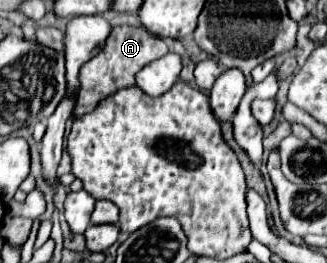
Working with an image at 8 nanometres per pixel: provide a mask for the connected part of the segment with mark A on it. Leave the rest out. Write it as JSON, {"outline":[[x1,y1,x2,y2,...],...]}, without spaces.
{"outline":[[113,26,111,28,111,34,107,36,105,40,105,46,89,60,81,66,81,72,79,72,79,80,81,80,81,90,79,90,79,98,75,102,75,108,73,108,73,116,83,116,83,114,89,114,97,108,97,104,115,94,117,90,121,88,129,88,133,86,133,80,135,80,135,74,147,66,149,62,165,56,169,50,167,50,167,44,161,40,161,38,155,38,155,36,149,36,143,28,139,26]]}

